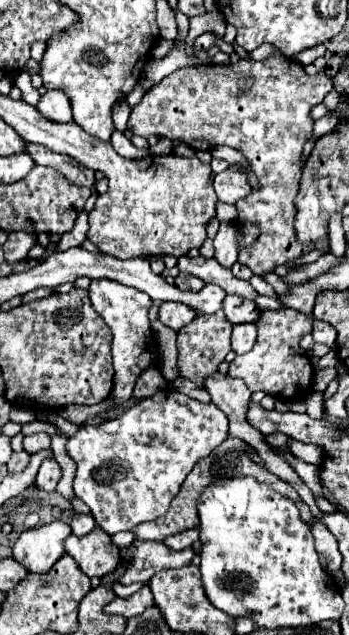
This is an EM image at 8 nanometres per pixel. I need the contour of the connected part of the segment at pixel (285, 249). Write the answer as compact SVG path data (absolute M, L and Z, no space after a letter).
M270 54L262 62L254 60L240 60L230 64L208 64L208 66L188 66L172 72L166 76L160 84L152 86L142 102L132 108L128 128L136 136L160 136L160 138L172 138L188 144L194 150L212 150L214 146L226 144L236 150L240 150L246 160L250 162L252 172L256 174L258 182L262 184L260 190L254 190L250 196L240 200L236 204L238 208L238 224L254 222L262 228L256 244L252 248L240 246L238 262L248 266L256 276L264 276L276 270L276 266L286 264L290 260L296 260L298 256L308 254L310 246L302 246L294 234L294 216L296 206L294 198L300 188L300 176L302 176L302 148L306 140L312 136L312 124L310 120L310 108L320 104L324 96L332 90L332 78L328 78L324 72L318 72L316 76L308 76L292 58L286 58L282 54Z

